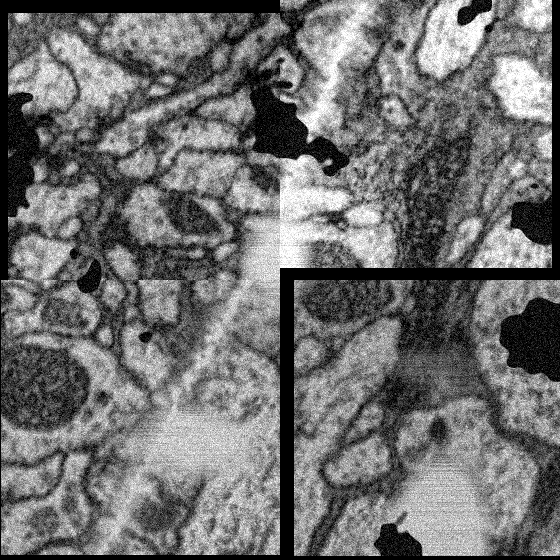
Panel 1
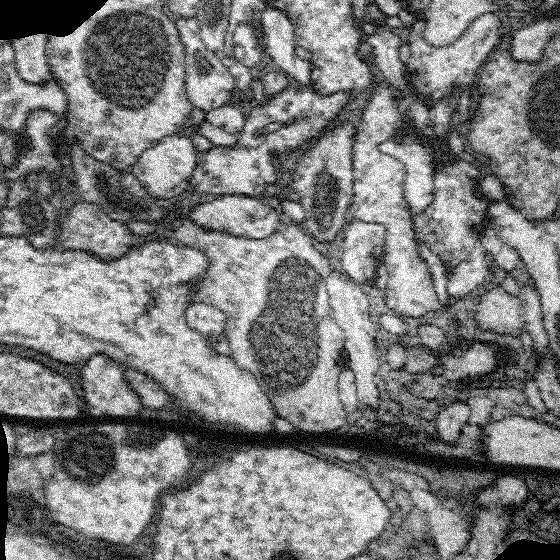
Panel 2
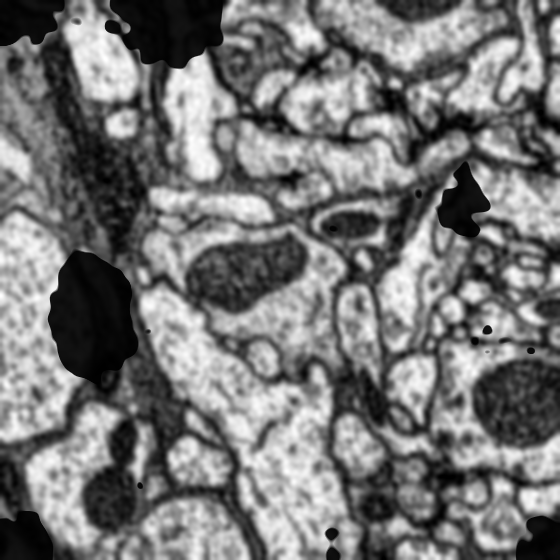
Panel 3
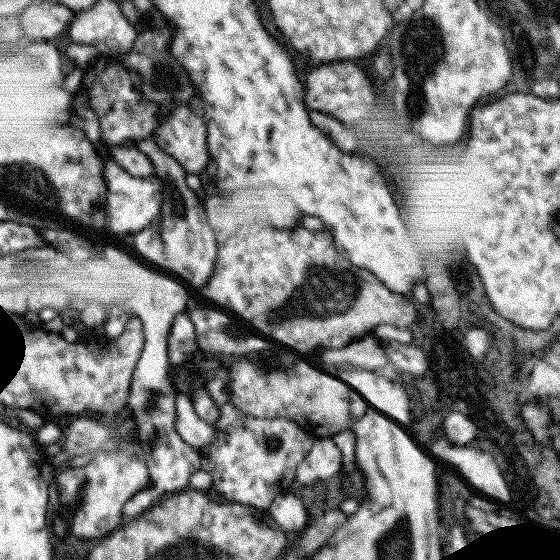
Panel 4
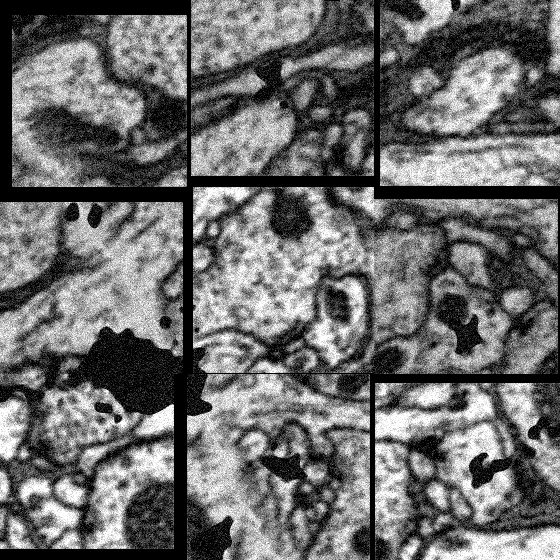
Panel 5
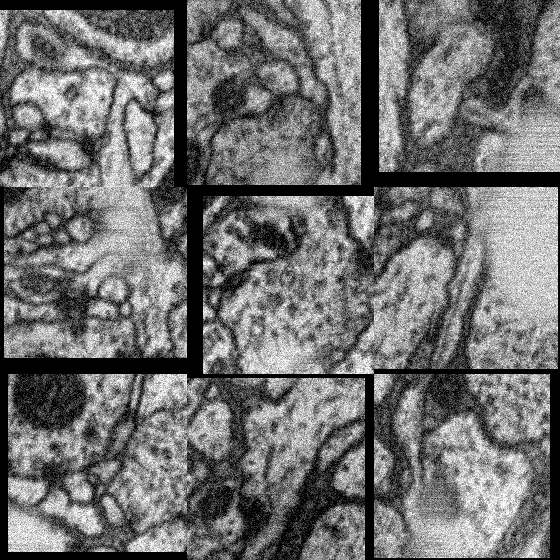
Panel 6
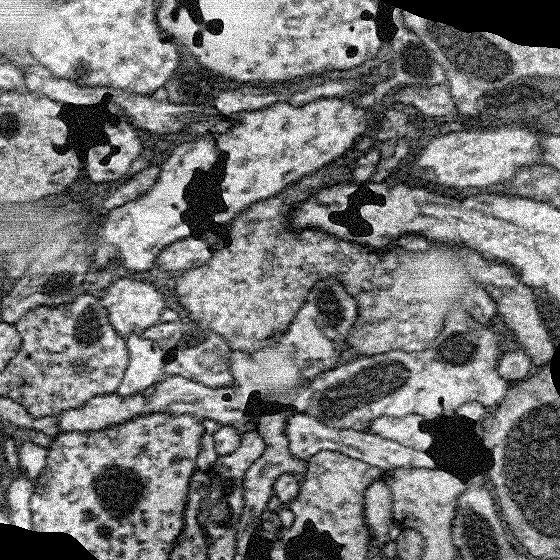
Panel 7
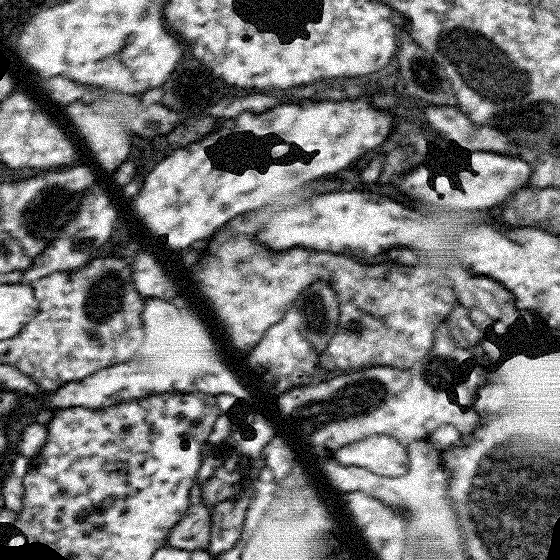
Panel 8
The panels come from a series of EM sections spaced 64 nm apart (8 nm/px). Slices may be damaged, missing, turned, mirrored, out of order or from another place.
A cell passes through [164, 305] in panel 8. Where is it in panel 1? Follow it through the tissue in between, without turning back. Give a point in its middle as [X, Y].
[144, 353]

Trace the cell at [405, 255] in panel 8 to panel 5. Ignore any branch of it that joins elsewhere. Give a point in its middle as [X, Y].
[404, 221]

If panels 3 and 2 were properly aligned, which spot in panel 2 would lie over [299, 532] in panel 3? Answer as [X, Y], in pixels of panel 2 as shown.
[25, 305]

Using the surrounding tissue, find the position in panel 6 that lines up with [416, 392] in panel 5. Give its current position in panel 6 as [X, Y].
[147, 156]

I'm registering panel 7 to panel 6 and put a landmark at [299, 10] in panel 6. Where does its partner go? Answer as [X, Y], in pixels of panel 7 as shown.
[550, 294]

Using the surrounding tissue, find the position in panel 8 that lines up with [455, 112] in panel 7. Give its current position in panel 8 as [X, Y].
[459, 130]

